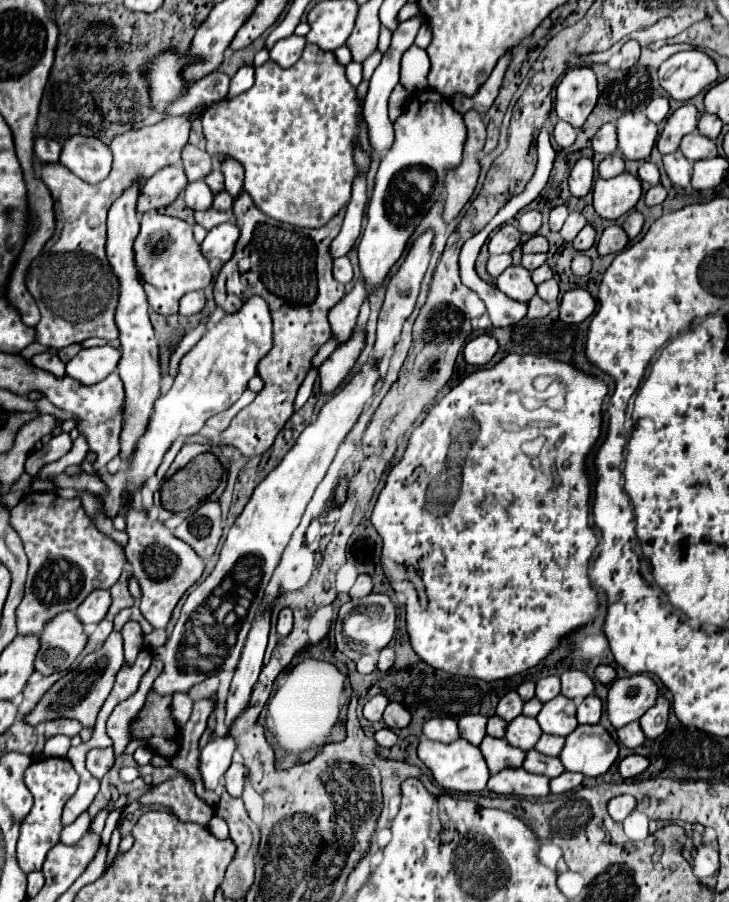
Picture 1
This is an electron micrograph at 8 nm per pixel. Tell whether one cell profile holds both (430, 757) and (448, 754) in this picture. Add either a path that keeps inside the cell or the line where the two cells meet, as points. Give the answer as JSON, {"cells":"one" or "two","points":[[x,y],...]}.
{"cells":"one","points":[[434,752]]}

